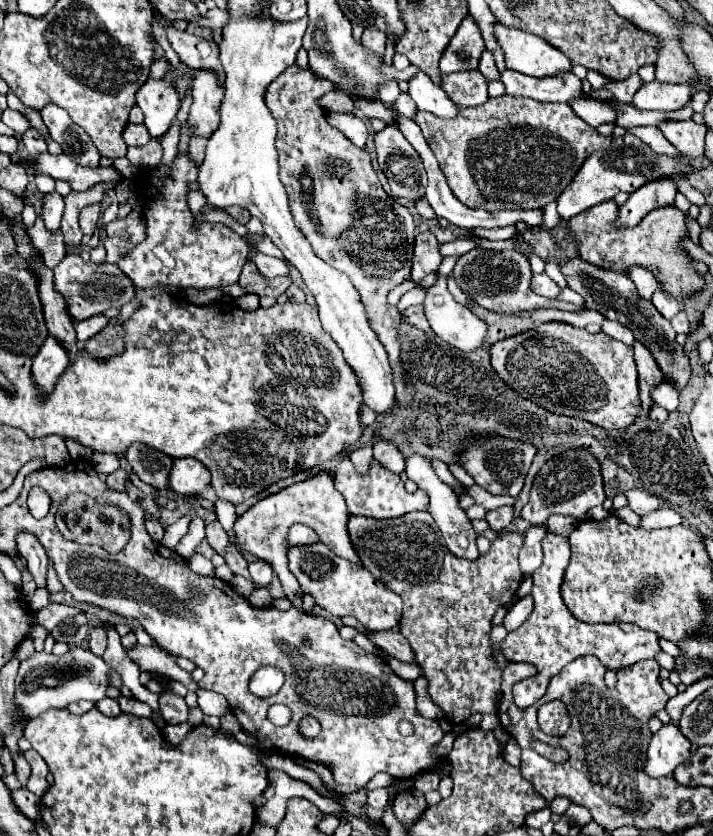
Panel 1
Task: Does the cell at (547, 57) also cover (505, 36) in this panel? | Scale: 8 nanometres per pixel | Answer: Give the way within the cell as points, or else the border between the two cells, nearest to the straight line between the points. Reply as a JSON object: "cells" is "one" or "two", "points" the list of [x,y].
{"cells":"one","points":[[545,57]]}

